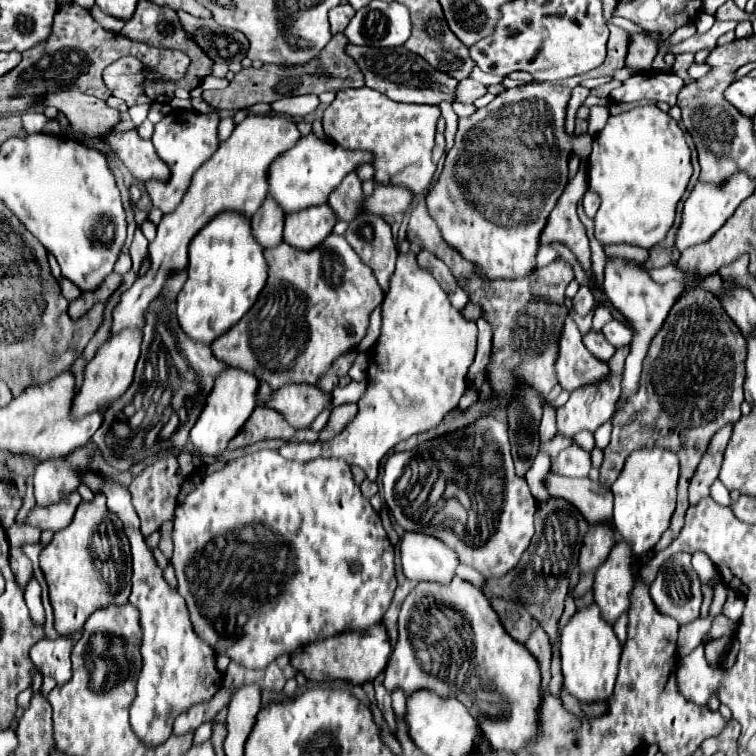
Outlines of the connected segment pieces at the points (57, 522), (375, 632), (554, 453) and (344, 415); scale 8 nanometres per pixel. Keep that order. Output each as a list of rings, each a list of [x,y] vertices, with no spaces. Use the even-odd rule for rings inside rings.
[[[77,491],[65,495],[65,499],[61,499],[61,503],[53,503],[53,507],[33,507],[27,515],[27,525],[31,527],[37,527],[41,531],[61,531],[65,529],[71,519],[73,519],[73,513],[77,509],[81,501],[81,495]]]
[[[377,625],[369,627],[369,631],[345,631],[336,637],[299,648],[291,655],[291,665],[311,681],[340,679],[355,685],[363,685],[365,681],[373,681],[385,669],[389,653],[391,647],[387,631],[383,625]]]
[[[557,435],[545,445],[541,445],[541,449],[545,447],[545,451],[549,453],[551,459],[558,456],[558,454],[563,450],[569,447],[573,443],[572,439],[564,437],[562,435]]]
[[[343,403],[343,405],[337,405],[333,411],[331,411],[331,417],[327,421],[327,425],[323,427],[321,435],[319,435],[319,441],[329,441],[333,435],[337,435],[349,421],[353,421],[357,415],[357,403]]]

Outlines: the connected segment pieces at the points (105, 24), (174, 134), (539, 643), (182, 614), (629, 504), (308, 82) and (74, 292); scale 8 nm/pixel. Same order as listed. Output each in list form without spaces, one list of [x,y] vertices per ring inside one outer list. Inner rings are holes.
[[[97,5],[91,9],[91,15],[93,15],[93,19],[95,19],[103,29],[107,29],[107,31],[119,33],[119,31],[123,29],[123,21],[119,23],[119,19],[115,19],[115,17],[111,17],[111,15],[107,15],[107,13],[101,13],[101,9],[99,9]]]
[[[173,111],[169,115],[165,115],[153,131],[153,145],[157,155],[169,165],[171,169],[171,177],[167,181],[147,181],[147,193],[153,201],[155,207],[159,207],[163,213],[171,213],[183,199],[193,173],[217,151],[219,141],[217,141],[217,123],[219,117],[215,113],[203,115],[203,113],[195,113],[195,111]]]
[[[537,627],[531,637],[527,639],[525,647],[539,659],[541,663],[541,675],[543,675],[543,687],[547,687],[549,679],[551,679],[551,643],[549,643],[549,635],[545,635],[543,627]]]
[[[89,471],[85,475],[85,483],[91,491],[103,491],[107,497],[107,505],[117,517],[123,521],[125,533],[131,541],[133,555],[133,587],[129,595],[129,603],[135,605],[141,613],[141,657],[143,667],[137,679],[137,695],[129,709],[131,729],[145,745],[161,745],[173,733],[173,721],[179,713],[187,711],[191,705],[211,699],[219,689],[223,675],[217,669],[217,653],[209,643],[205,643],[195,631],[189,619],[189,611],[185,607],[185,599],[177,595],[177,589],[169,589],[165,583],[163,569],[157,565],[151,549],[147,547],[145,537],[139,531],[139,517],[131,505],[129,489],[121,483],[113,483],[101,477],[97,471]]]
[[[641,449],[629,455],[621,475],[611,485],[611,493],[615,497],[615,531],[631,545],[637,557],[645,555],[661,539],[661,533],[669,527],[677,499],[677,477],[679,461],[673,453],[661,449]]]
[[[335,35],[327,47],[321,49],[321,55],[317,59],[311,59],[309,63],[301,65],[263,65],[259,69],[249,67],[241,69],[233,81],[223,91],[203,91],[203,99],[211,107],[219,109],[241,109],[255,103],[273,103],[283,97],[291,95],[319,95],[323,91],[339,91],[345,87],[363,87],[363,75],[357,67],[357,63],[343,55],[343,45],[347,43],[345,35]]]
[[[59,277],[59,285],[61,285],[61,291],[63,291],[63,295],[71,301],[71,299],[75,299],[81,291],[79,291],[79,287],[75,287],[75,283],[71,283],[69,279],[65,279],[65,277]]]

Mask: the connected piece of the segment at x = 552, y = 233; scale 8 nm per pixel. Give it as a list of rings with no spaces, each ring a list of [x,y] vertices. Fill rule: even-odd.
[[[581,167],[579,169],[579,173],[575,175],[575,179],[573,181],[569,181],[567,183],[567,187],[565,187],[565,191],[563,191],[563,195],[561,195],[561,199],[557,201],[557,207],[553,207],[553,211],[551,211],[551,215],[549,215],[549,219],[547,219],[547,225],[545,225],[545,231],[541,231],[541,245],[549,245],[549,243],[553,243],[553,241],[559,241],[559,243],[563,243],[563,245],[567,245],[573,253],[575,253],[575,257],[577,257],[577,261],[579,261],[579,265],[581,265],[581,269],[589,275],[589,281],[591,281],[591,291],[593,291],[593,295],[597,295],[599,297],[599,305],[605,305],[605,307],[609,307],[611,309],[611,315],[613,317],[617,317],[617,319],[621,319],[627,327],[629,327],[629,331],[631,333],[635,333],[633,331],[633,327],[629,325],[629,321],[609,303],[609,299],[607,299],[607,295],[605,295],[605,291],[603,291],[603,287],[595,281],[595,275],[593,275],[593,267],[591,267],[591,247],[589,247],[589,239],[587,239],[587,235],[585,235],[585,227],[583,227],[583,223],[579,221],[579,217],[577,217],[577,201],[583,197],[583,193],[587,191],[587,173],[585,173],[585,167]]]

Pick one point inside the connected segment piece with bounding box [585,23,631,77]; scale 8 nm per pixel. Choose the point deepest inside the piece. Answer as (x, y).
(618, 40)

